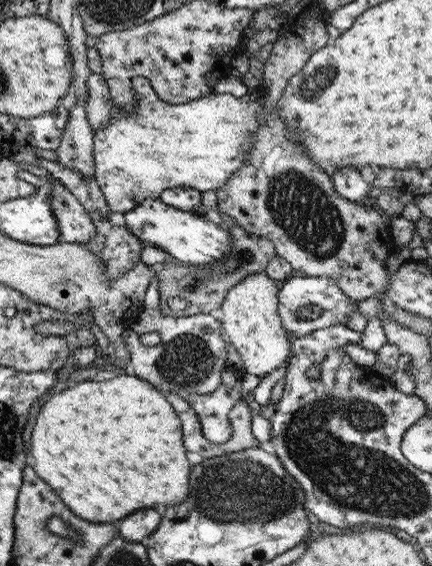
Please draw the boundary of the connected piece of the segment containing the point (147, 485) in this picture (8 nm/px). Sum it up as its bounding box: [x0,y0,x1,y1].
[31,372,189,522]

